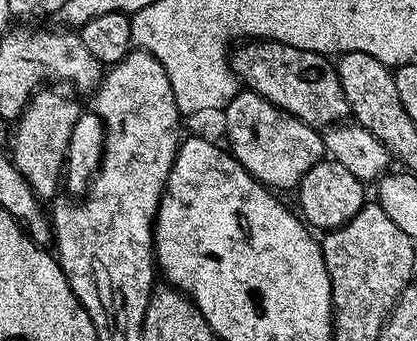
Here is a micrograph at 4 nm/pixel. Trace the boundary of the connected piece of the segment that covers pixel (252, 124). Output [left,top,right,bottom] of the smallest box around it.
[224,89,326,191]

